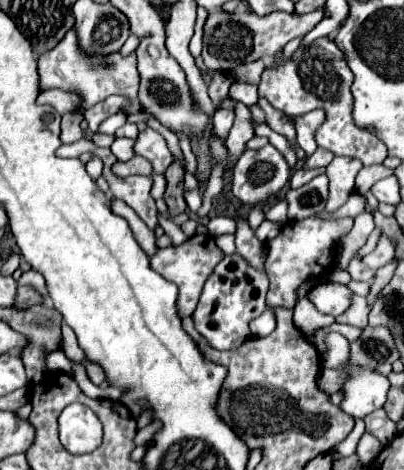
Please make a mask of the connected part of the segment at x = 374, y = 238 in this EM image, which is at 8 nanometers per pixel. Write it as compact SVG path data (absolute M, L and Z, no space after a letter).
M375 228L373 232L369 235L365 246L353 256L353 258L361 258L361 256L365 256L365 254L369 254L369 252L372 252L377 245L378 239L380 237L380 232L378 228Z

